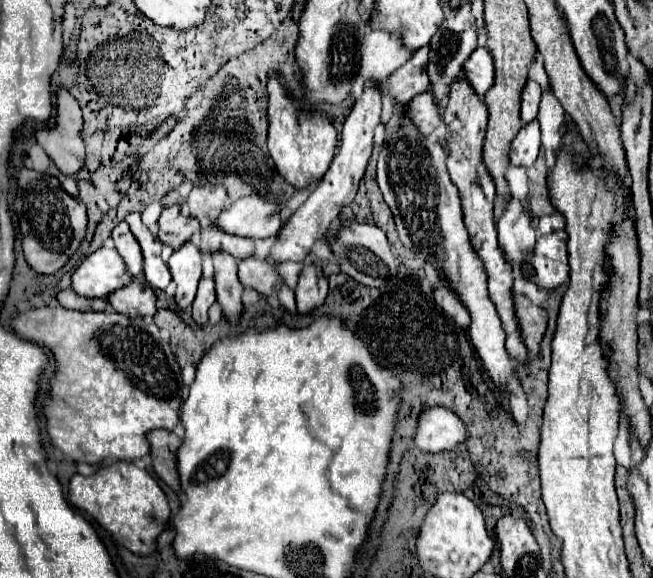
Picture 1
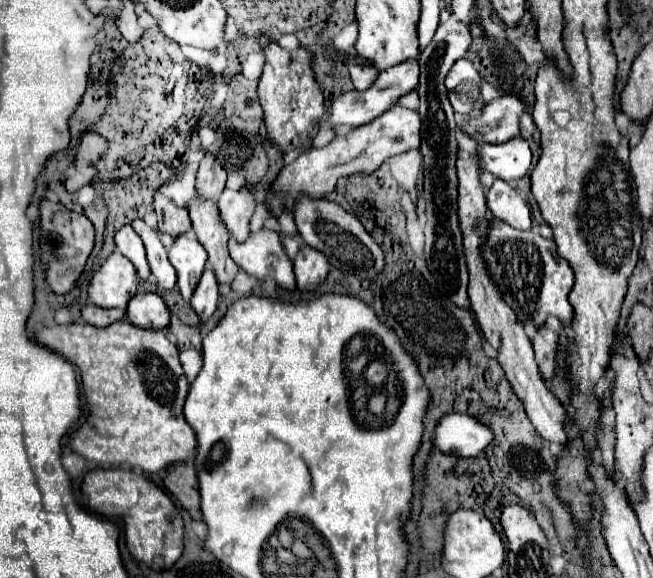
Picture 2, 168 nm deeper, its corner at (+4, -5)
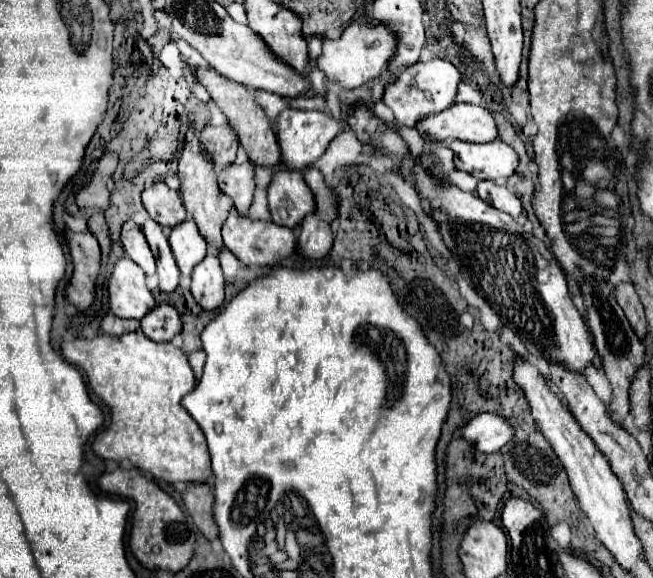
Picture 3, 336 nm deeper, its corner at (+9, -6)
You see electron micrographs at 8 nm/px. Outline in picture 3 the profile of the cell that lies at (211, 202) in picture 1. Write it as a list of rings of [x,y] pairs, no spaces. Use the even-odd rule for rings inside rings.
[[[208,123],[200,131],[200,143],[202,143],[202,149],[210,153],[210,159],[216,163],[216,171],[230,165],[236,159],[236,151],[240,147],[238,135],[230,125],[214,127]]]

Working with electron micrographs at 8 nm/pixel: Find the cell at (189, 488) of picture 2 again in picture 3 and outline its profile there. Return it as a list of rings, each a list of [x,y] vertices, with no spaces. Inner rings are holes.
[[[188,483],[188,489],[182,493],[184,505],[188,513],[192,515],[196,527],[202,531],[202,535],[212,541],[218,537],[218,527],[214,521],[212,529],[212,505],[214,505],[214,495],[206,483]]]

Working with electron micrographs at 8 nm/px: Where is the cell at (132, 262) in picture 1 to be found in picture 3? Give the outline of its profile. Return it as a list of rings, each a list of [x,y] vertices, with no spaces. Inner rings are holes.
[[[128,219],[122,225],[122,245],[124,245],[128,257],[134,263],[138,263],[146,275],[156,273],[156,261],[154,261],[154,255],[150,251],[150,245],[142,233],[142,227],[138,223],[134,223],[132,219]]]

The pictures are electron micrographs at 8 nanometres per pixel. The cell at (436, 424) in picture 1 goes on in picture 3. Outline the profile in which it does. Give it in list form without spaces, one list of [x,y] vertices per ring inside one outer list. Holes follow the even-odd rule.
[[[480,413],[466,427],[462,427],[462,435],[478,451],[482,451],[482,453],[496,453],[510,439],[514,439],[514,427],[502,415]]]

